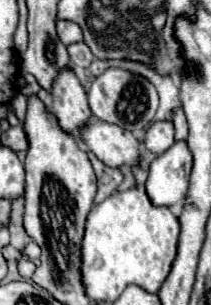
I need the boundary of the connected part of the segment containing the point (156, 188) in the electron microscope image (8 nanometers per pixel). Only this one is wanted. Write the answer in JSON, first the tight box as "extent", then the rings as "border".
{"extent":[145,141,193,207],"border":[[[177,141],[169,151],[157,155],[149,167],[149,177],[145,189],[149,201],[157,207],[171,207],[185,199],[189,187],[189,171],[193,167],[193,157],[185,141]]]}

